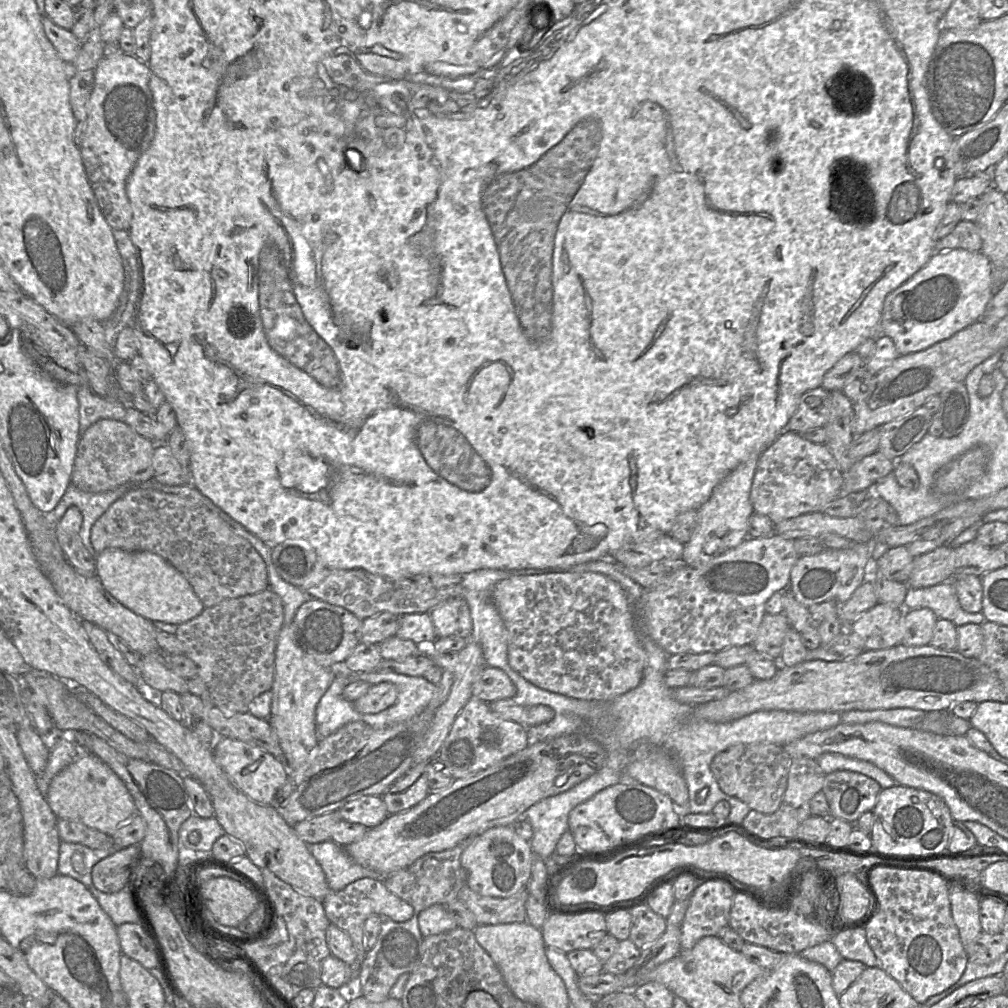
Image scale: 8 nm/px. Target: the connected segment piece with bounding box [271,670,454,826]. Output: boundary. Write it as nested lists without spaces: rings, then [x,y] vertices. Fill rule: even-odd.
[[[443,670],[436,694],[427,707],[411,720],[380,729],[362,721],[350,722],[320,739],[309,761],[289,771],[287,782],[271,806],[293,826],[303,820],[339,810],[362,796],[383,796],[413,766],[413,756],[429,730],[436,710],[448,698],[453,683],[453,674]]]

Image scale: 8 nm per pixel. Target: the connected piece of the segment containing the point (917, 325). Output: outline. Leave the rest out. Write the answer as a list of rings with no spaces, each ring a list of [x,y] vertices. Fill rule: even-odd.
[[[957,248],[935,253],[911,278],[887,295],[881,332],[892,339],[900,356],[923,351],[980,320],[994,292],[993,265],[982,252]]]

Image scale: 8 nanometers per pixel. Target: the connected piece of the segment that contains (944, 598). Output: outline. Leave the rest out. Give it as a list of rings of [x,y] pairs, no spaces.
[[[954,580],[926,588],[910,587],[904,602],[905,610],[931,609],[938,619],[951,621],[957,627],[965,624],[982,625],[986,620],[982,612],[969,613],[961,607]]]

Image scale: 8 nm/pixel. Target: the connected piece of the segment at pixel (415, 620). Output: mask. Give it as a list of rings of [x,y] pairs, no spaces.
[[[429,613],[400,616],[399,627],[395,636],[412,641],[419,649],[428,648],[438,639]]]

